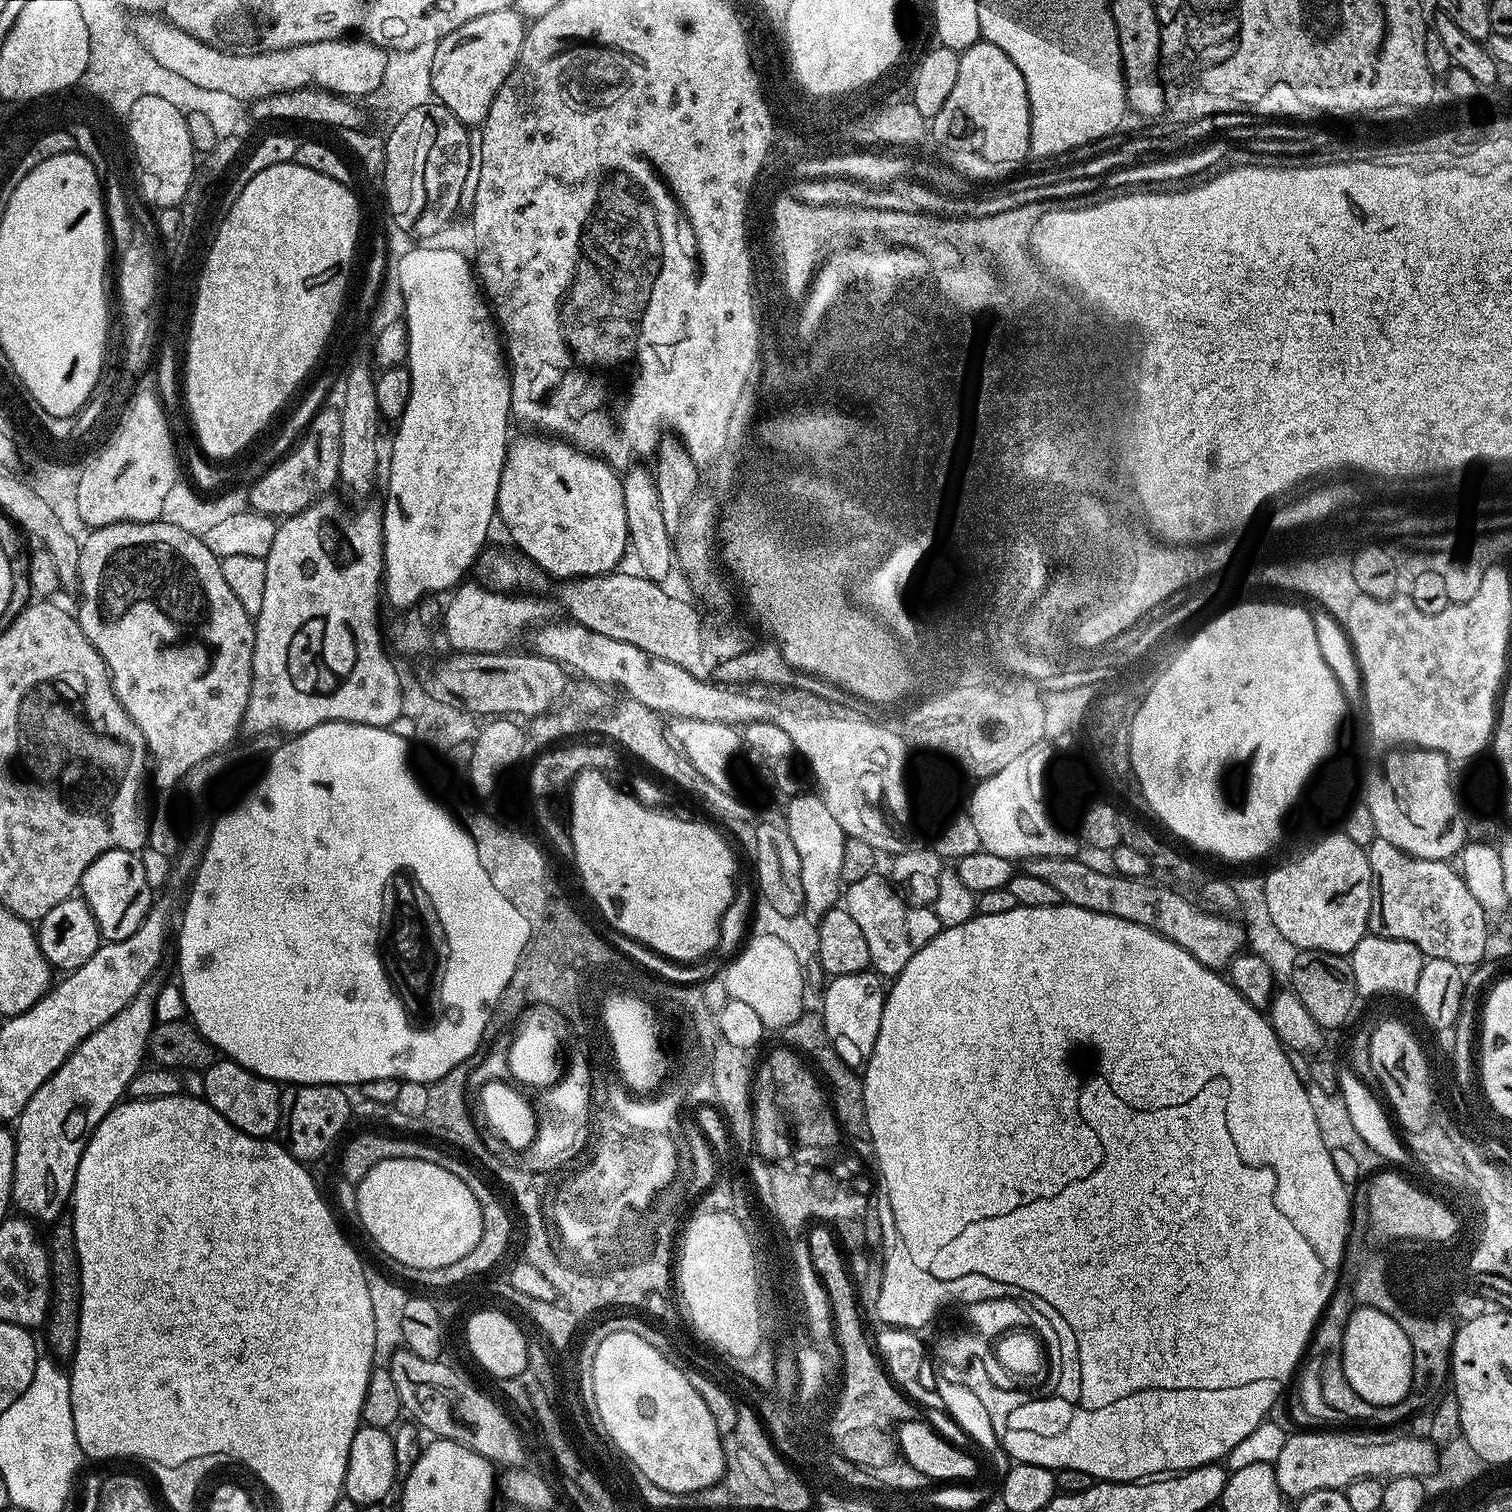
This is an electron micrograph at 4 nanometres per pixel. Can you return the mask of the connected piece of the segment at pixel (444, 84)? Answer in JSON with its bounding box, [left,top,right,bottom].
[432,7,525,126]

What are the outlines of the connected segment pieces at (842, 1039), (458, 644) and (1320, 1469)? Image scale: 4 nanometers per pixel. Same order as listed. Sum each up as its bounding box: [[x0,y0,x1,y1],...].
[[822,971,886,1070],[442,582,549,652],[1274,1430,1437,1501]]

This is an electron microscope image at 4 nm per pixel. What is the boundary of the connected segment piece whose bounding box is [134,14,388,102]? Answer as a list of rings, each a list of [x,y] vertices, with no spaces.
[[[140,14],[135,19],[136,40],[159,66],[166,66],[203,89],[222,90],[243,102],[264,100],[280,92],[295,92],[298,88],[323,88],[345,98],[375,93],[383,81],[388,60],[385,49],[363,38],[327,40],[266,54],[235,56],[206,46],[206,42],[186,34],[186,30],[178,30],[169,20],[155,14]]]

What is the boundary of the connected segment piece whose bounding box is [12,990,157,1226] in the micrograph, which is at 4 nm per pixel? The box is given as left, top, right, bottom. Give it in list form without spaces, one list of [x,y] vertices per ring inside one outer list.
[[[148,990],[137,993],[124,1009],[119,1010],[118,1014],[81,1041],[58,1066],[56,1072],[42,1082],[42,1086],[34,1092],[30,1102],[26,1102],[19,1120],[15,1121],[16,1153],[12,1179],[12,1204],[15,1211],[23,1214],[27,1219],[48,1226],[65,1215],[66,1205],[72,1199],[72,1187],[76,1181],[78,1162],[86,1150],[92,1131],[100,1125],[102,1118],[106,1118],[106,1114],[110,1114],[112,1108],[125,1099],[130,1082],[145,1063],[143,1060],[146,1060],[148,1039],[157,1023],[153,997],[153,993]]]

